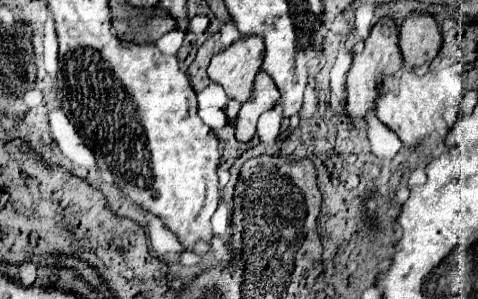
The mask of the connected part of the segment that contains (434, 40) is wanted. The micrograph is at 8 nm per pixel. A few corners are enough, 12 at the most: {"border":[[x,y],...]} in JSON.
{"border":[[432,16],[404,20],[398,40],[404,66],[436,58],[442,36]]}

